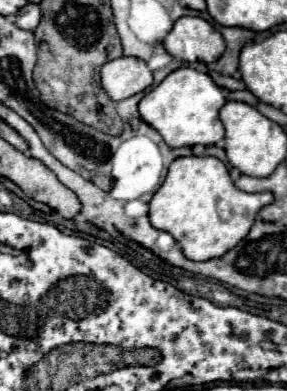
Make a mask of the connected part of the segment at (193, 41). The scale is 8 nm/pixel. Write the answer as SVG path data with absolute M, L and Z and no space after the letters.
M181 16L163 40L165 50L183 62L215 62L223 50L225 40L221 32L199 16Z

